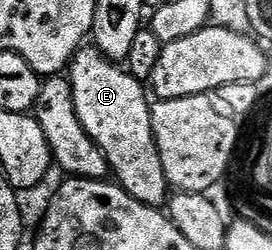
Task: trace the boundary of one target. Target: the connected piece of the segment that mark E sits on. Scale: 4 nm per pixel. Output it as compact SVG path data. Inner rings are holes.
M94 45L84 46L71 58L69 78L77 117L85 133L89 133L101 153L105 153L114 182L123 187L129 197L141 201L141 205L162 208L169 199L169 184L153 133L151 103L144 84L118 62L104 57Z

